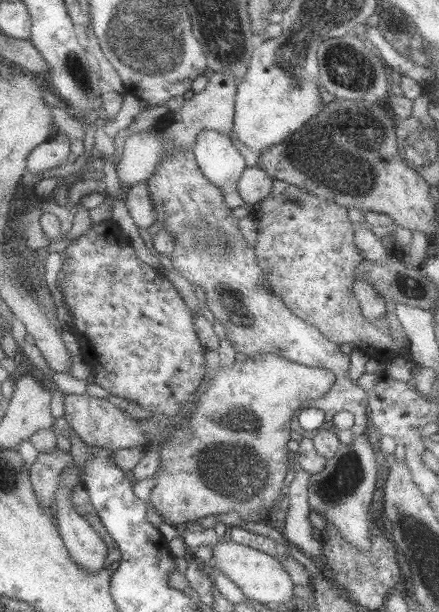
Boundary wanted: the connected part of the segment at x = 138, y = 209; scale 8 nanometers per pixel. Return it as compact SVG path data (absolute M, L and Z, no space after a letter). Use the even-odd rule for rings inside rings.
M147 181L135 184L130 188L126 198L126 207L134 223L140 229L146 230L148 226L152 226L154 222L158 221Z

